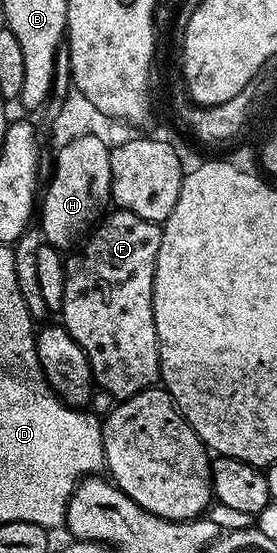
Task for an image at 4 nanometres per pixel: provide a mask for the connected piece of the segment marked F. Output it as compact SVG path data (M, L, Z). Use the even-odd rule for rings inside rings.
M119 208L113 211L112 215L99 219L98 225L76 250L81 249L77 254L69 253L64 258L66 296L62 324L70 332L70 336L74 336L82 352L86 352L95 385L99 389L101 386L106 393L113 394L113 399L123 400L155 387L160 377L160 345L154 324L152 289L162 226L159 222L142 220L142 216L134 216L134 212Z

